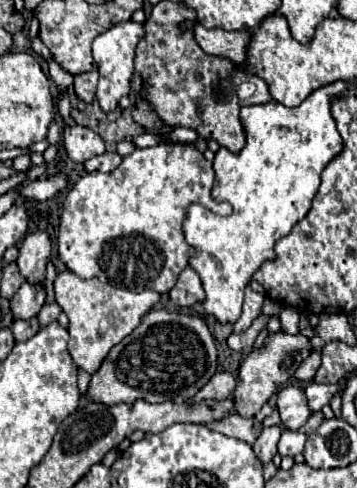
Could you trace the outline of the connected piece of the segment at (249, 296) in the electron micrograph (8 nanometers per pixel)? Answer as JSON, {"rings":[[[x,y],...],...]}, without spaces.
{"rings":[[[250,285],[244,291],[244,307],[242,307],[242,315],[240,319],[234,323],[234,333],[242,333],[246,331],[252,321],[262,313],[262,303],[264,303],[264,295],[258,295],[250,289]]]}

